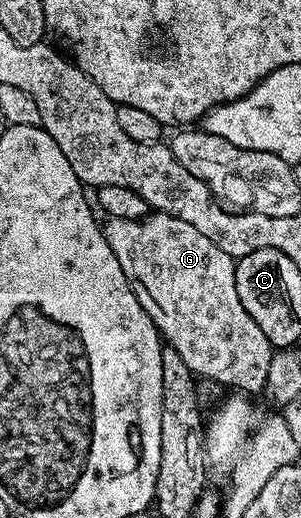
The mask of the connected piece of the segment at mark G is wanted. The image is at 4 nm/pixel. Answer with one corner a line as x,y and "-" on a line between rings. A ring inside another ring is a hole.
154,211
136,221
107,218
104,223
106,240
128,277
132,293
148,313
165,346
180,353
184,365
199,380
211,379
214,383
223,383
238,393
246,391
265,392
268,381
268,361
272,361
275,348
270,346
268,337
264,337
260,325
244,309
240,293
236,293
235,259
220,245
212,245
204,233
199,233
188,221
180,221
162,211

